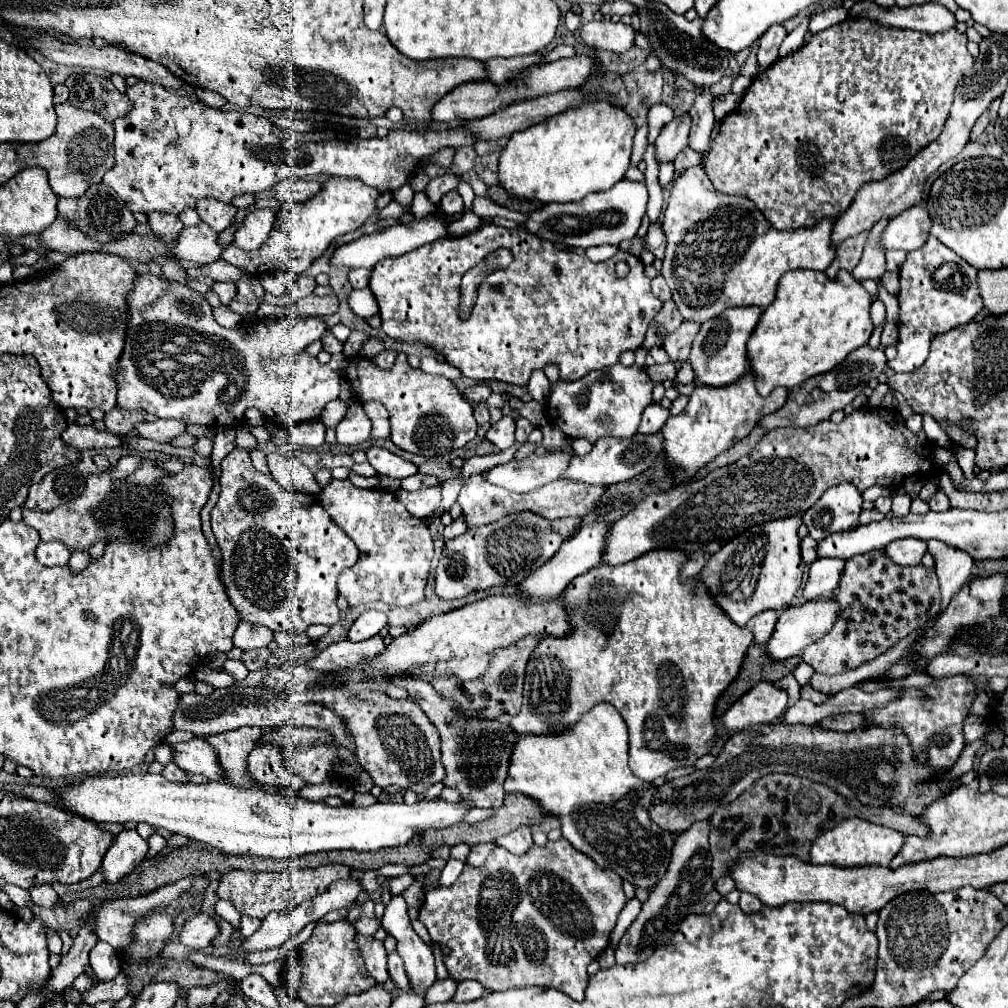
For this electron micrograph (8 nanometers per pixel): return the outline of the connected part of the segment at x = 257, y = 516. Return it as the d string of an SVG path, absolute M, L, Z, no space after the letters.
M233 449L221 461L219 485L221 493L211 511L211 527L223 553L221 579L241 619L255 625L265 625L271 631L289 633L305 633L307 627L315 623L323 623L327 627L335 625L341 617L335 603L337 577L343 569L355 565L359 559L357 545L349 539L349 535L327 515L315 495L287 491L271 475L257 471L251 465L245 449Z

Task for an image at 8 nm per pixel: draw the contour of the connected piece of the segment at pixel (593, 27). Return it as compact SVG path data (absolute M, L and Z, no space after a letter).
M589 21L581 27L579 37L591 49L625 53L635 39L635 29L621 21Z

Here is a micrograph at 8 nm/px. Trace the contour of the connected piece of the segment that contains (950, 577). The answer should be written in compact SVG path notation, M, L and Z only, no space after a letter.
M931 539L927 541L927 545L929 545L929 553L935 559L935 573L939 577L941 595L943 595L941 599L941 611L943 611L947 609L953 595L961 589L961 585L971 575L975 559L965 551L943 545L943 541L939 539Z

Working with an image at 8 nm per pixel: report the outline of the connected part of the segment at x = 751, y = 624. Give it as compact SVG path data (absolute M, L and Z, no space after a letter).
M763 611L755 617L751 617L751 621L747 621L747 629L755 635L755 643L765 645L771 639L777 619L779 619L777 611Z

